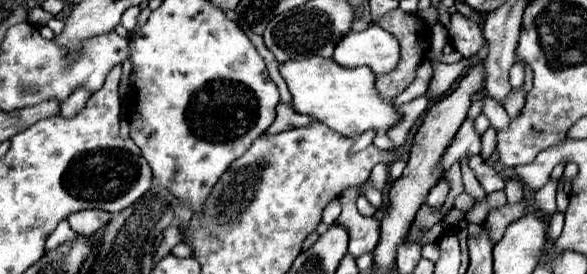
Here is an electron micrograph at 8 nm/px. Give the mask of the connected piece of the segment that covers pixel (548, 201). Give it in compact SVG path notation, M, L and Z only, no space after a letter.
M549 180L539 192L535 192L533 206L537 212L541 212L545 216L553 216L557 212L557 204L555 204L557 186L559 186L559 180Z

